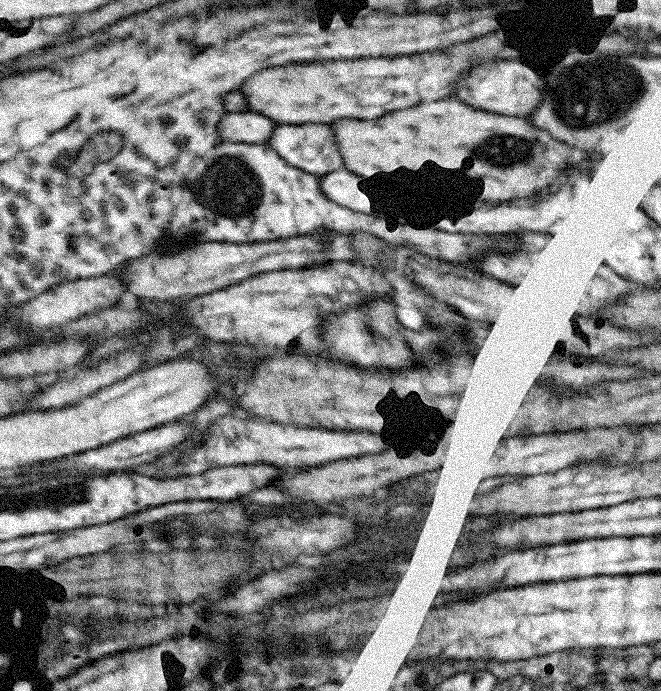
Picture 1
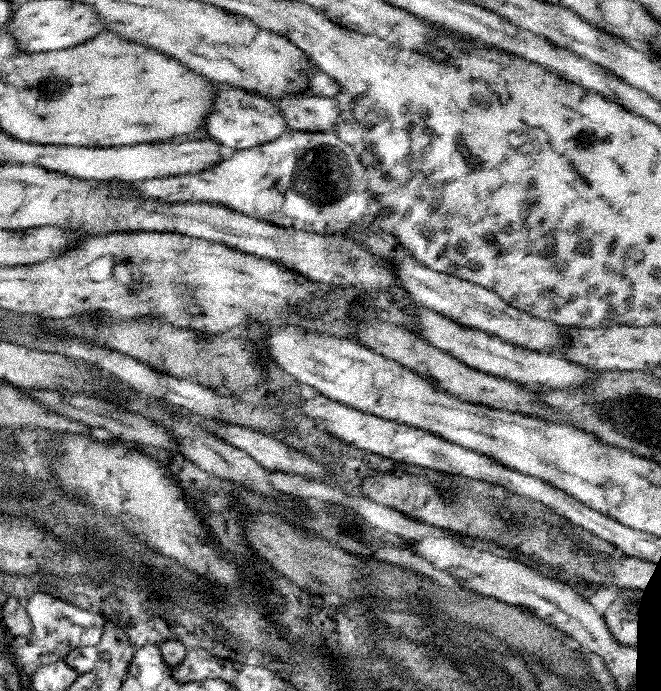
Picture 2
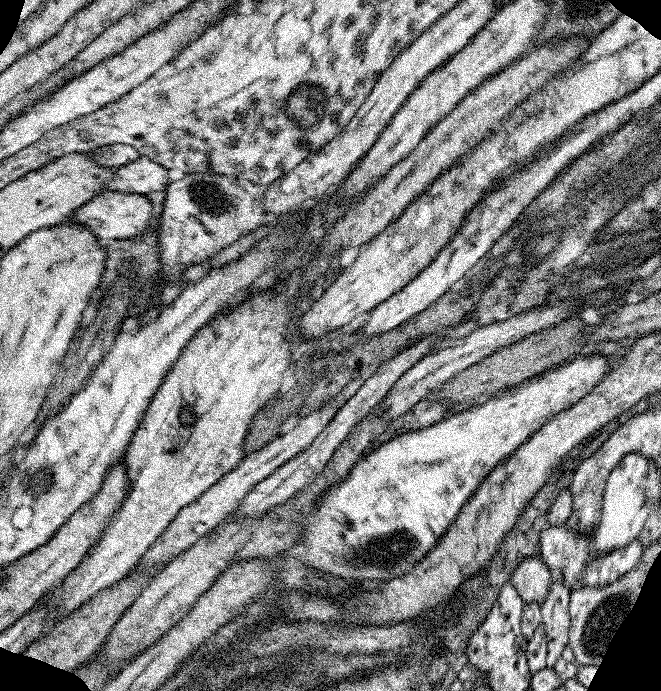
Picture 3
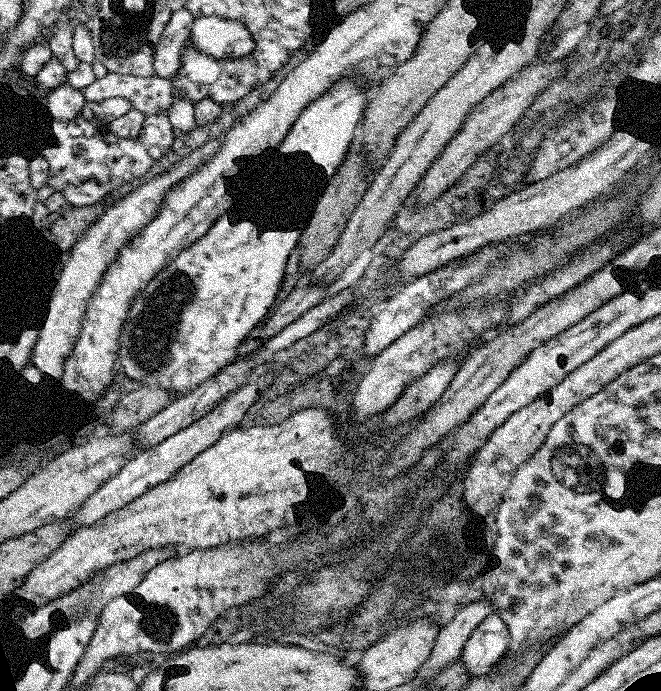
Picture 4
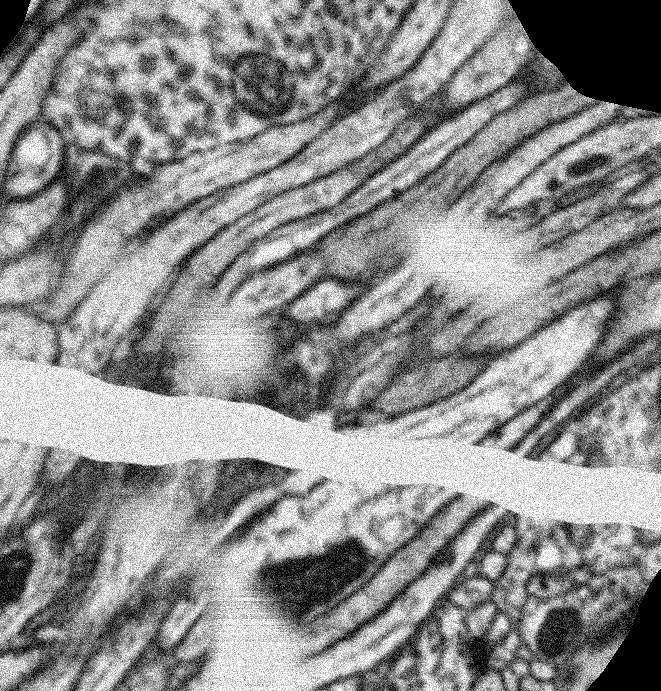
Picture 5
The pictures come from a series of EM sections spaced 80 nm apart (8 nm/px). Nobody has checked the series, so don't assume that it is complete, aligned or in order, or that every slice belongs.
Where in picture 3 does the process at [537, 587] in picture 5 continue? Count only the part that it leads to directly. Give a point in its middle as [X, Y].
[613, 567]

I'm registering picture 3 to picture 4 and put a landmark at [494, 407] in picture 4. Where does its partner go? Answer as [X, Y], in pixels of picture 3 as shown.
[341, 201]

